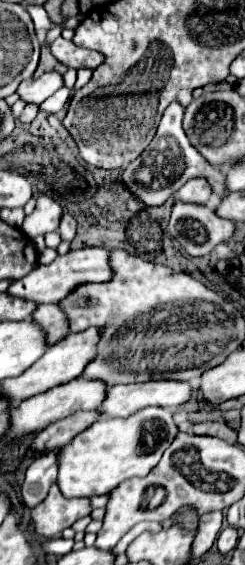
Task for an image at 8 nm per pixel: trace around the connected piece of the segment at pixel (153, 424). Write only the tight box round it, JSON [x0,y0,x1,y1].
[58,407,178,497]

